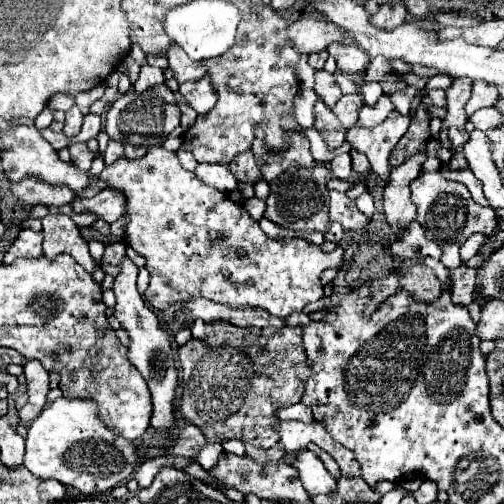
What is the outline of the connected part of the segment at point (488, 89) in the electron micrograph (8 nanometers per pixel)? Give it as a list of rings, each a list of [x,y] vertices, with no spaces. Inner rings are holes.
[[[484,80],[480,82],[474,82],[474,88],[472,88],[472,96],[466,104],[466,114],[470,116],[472,112],[480,110],[480,108],[486,108],[486,106],[492,106],[498,98],[498,90],[494,88],[494,84],[486,84]]]

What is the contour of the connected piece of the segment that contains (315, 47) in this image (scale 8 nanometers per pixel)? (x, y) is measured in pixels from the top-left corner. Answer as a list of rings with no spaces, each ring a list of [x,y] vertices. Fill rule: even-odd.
[[[300,18],[298,22],[288,26],[288,38],[294,42],[298,52],[320,52],[326,50],[332,42],[344,40],[344,30],[328,20],[316,18]]]

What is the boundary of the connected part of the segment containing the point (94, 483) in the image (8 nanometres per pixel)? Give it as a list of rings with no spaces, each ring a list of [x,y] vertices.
[[[58,398],[56,402],[48,404],[42,414],[30,424],[26,436],[26,456],[24,466],[38,478],[54,478],[66,486],[80,490],[82,494],[102,494],[110,492],[114,486],[128,482],[140,462],[138,444],[130,442],[118,434],[114,434],[98,416],[98,406],[94,400],[68,400]]]

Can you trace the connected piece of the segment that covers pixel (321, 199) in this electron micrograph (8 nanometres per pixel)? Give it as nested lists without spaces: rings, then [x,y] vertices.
[[[316,164],[314,168],[290,168],[290,172],[282,172],[274,184],[270,184],[270,196],[266,198],[266,212],[264,218],[270,222],[292,228],[302,232],[304,226],[310,226],[310,230],[316,232],[328,232],[330,220],[328,220],[328,180],[332,180],[334,174],[324,166]]]

